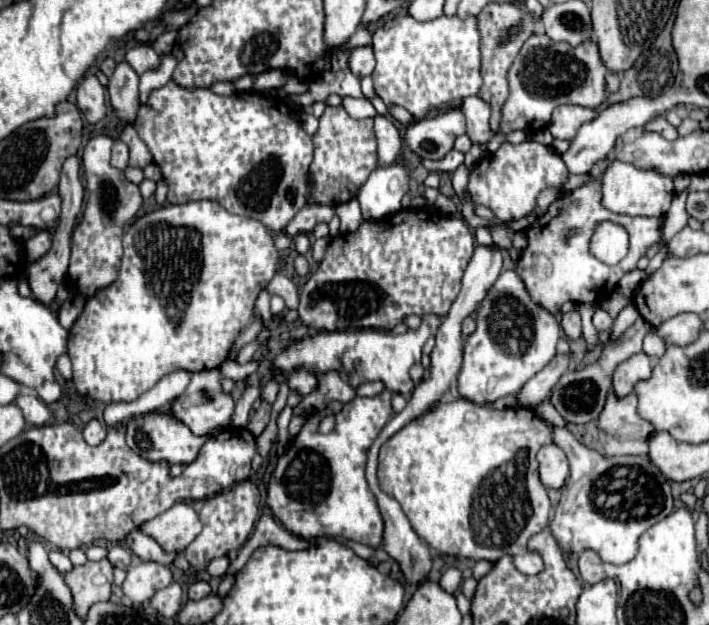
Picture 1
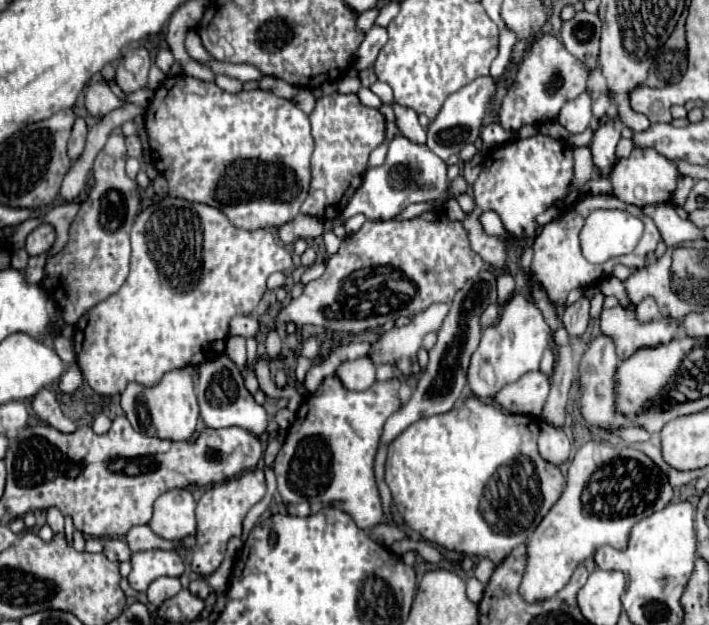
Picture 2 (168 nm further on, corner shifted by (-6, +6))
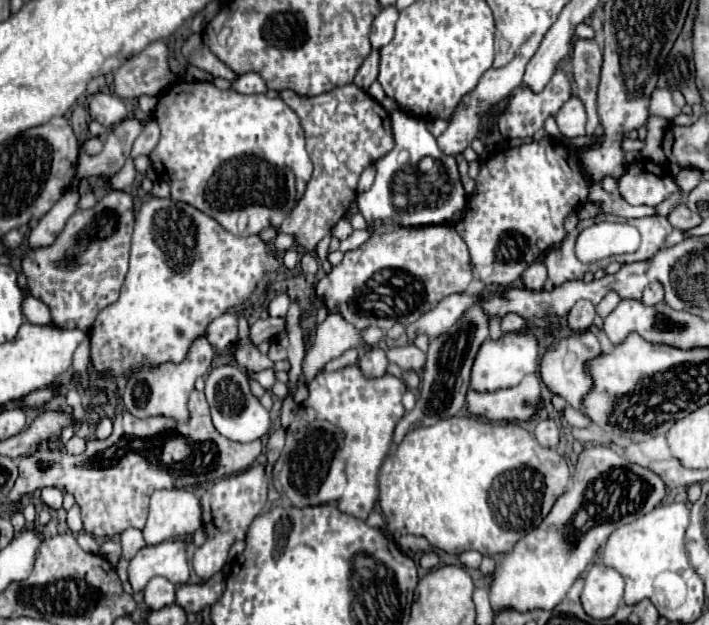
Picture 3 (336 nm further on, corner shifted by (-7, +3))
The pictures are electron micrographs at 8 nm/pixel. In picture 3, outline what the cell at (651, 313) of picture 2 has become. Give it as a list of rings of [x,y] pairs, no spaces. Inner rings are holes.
[[[654,281],[654,283],[650,283],[650,285],[644,289],[644,295],[642,295],[642,303],[644,303],[644,305],[656,305],[656,303],[660,303],[662,299],[664,299],[664,287],[662,287],[662,283]]]

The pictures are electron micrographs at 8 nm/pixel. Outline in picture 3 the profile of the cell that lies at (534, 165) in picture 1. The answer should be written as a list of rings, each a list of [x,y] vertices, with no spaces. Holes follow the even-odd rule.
[[[544,137],[534,143],[524,143],[520,147],[504,149],[492,155],[476,177],[476,189],[468,197],[468,205],[462,213],[462,219],[456,221],[456,231],[470,249],[470,263],[476,281],[482,281],[486,287],[510,287],[522,277],[528,265],[538,261],[550,247],[556,247],[566,237],[564,219],[582,207],[590,193],[590,181],[584,177],[578,157],[558,141]]]

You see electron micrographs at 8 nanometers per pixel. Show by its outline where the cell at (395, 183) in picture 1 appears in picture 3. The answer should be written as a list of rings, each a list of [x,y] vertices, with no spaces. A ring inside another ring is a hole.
[[[394,111],[392,129],[396,145],[388,155],[376,161],[374,185],[358,195],[360,213],[366,221],[394,221],[402,227],[450,223],[450,217],[466,207],[466,191],[460,183],[456,159],[438,149],[436,137],[428,131],[424,119],[406,115],[404,111]],[[426,157],[434,159],[434,173],[422,173],[418,169],[420,159]],[[394,195],[400,197],[398,203],[394,203]]]

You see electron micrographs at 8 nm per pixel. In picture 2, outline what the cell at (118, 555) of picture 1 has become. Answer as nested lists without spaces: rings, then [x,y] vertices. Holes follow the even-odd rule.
[[[123,538],[107,540],[103,554],[105,554],[109,560],[115,560],[115,562],[125,562],[125,560],[131,558],[131,550],[129,550],[129,546],[127,546],[127,542],[125,542]]]

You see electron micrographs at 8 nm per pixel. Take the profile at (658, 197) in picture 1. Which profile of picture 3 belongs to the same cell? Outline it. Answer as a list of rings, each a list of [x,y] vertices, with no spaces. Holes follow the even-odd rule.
[[[640,159],[628,165],[626,173],[618,179],[618,189],[630,205],[654,207],[678,191],[678,185],[660,165],[652,163],[650,159]]]

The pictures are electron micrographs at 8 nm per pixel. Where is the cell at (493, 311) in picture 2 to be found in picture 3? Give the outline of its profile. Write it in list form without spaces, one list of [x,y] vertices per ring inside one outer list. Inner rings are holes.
[[[506,315],[502,319],[502,331],[504,333],[516,333],[516,331],[526,331],[528,323],[520,315]]]

